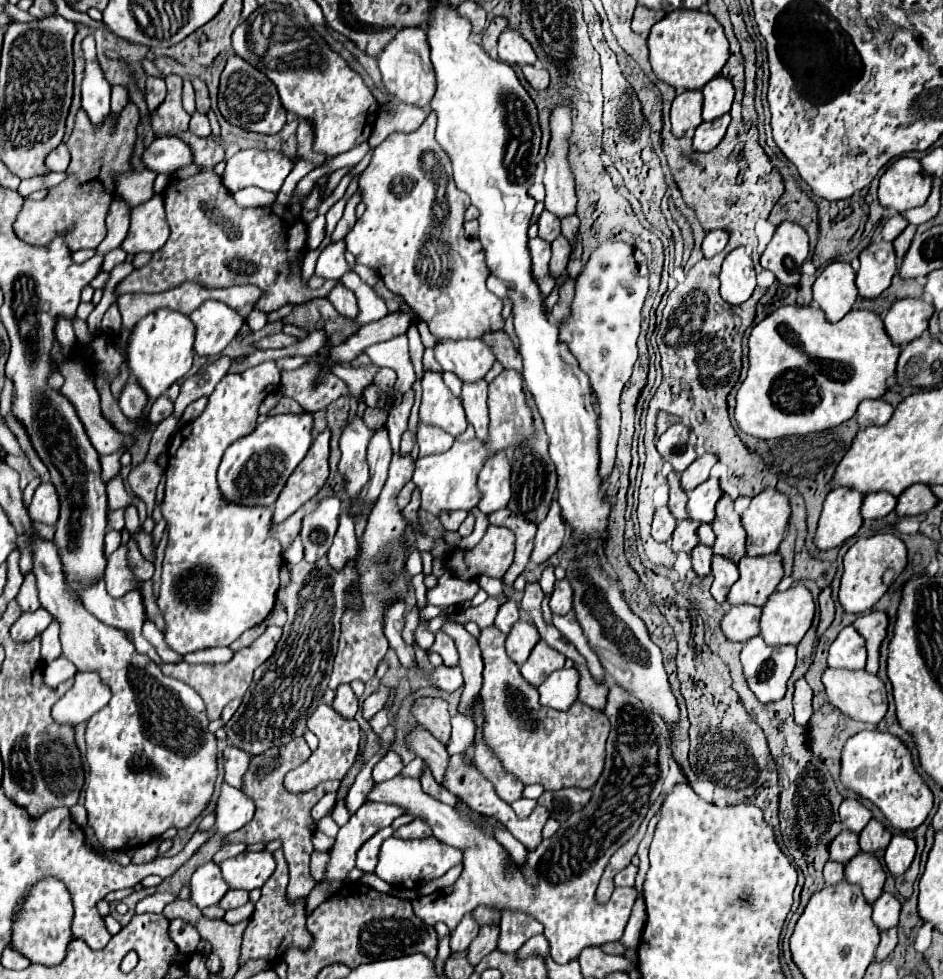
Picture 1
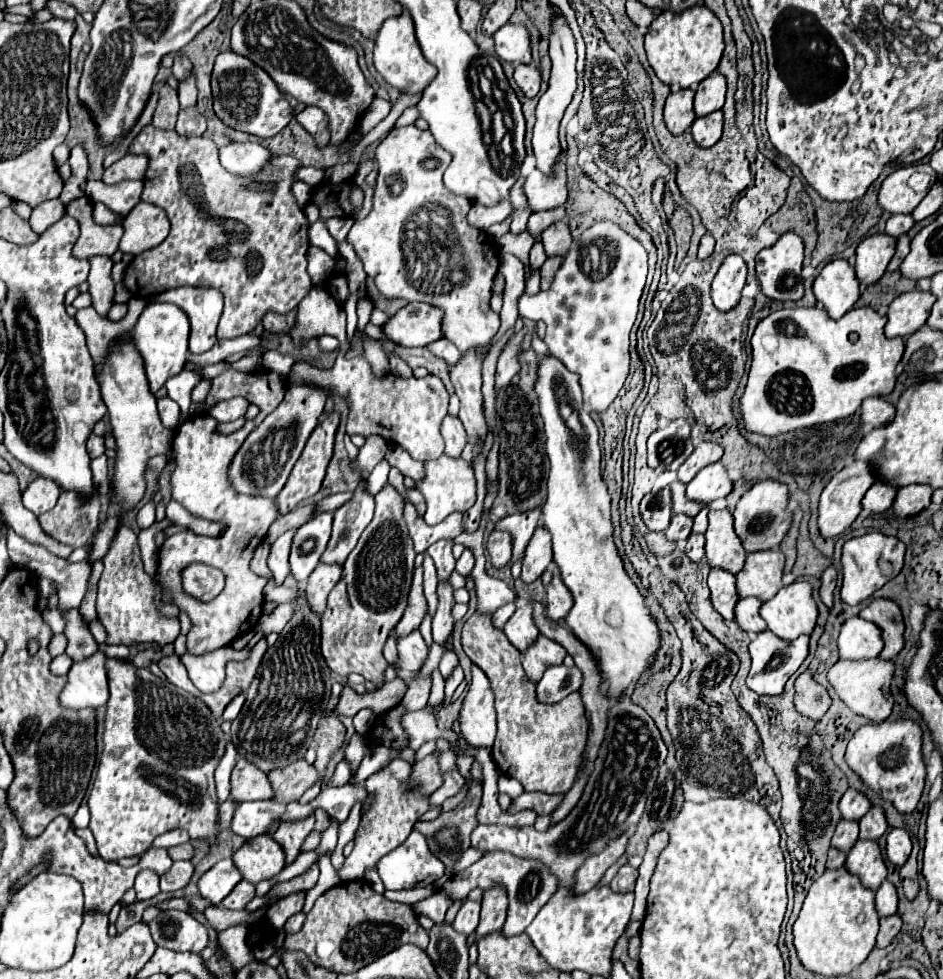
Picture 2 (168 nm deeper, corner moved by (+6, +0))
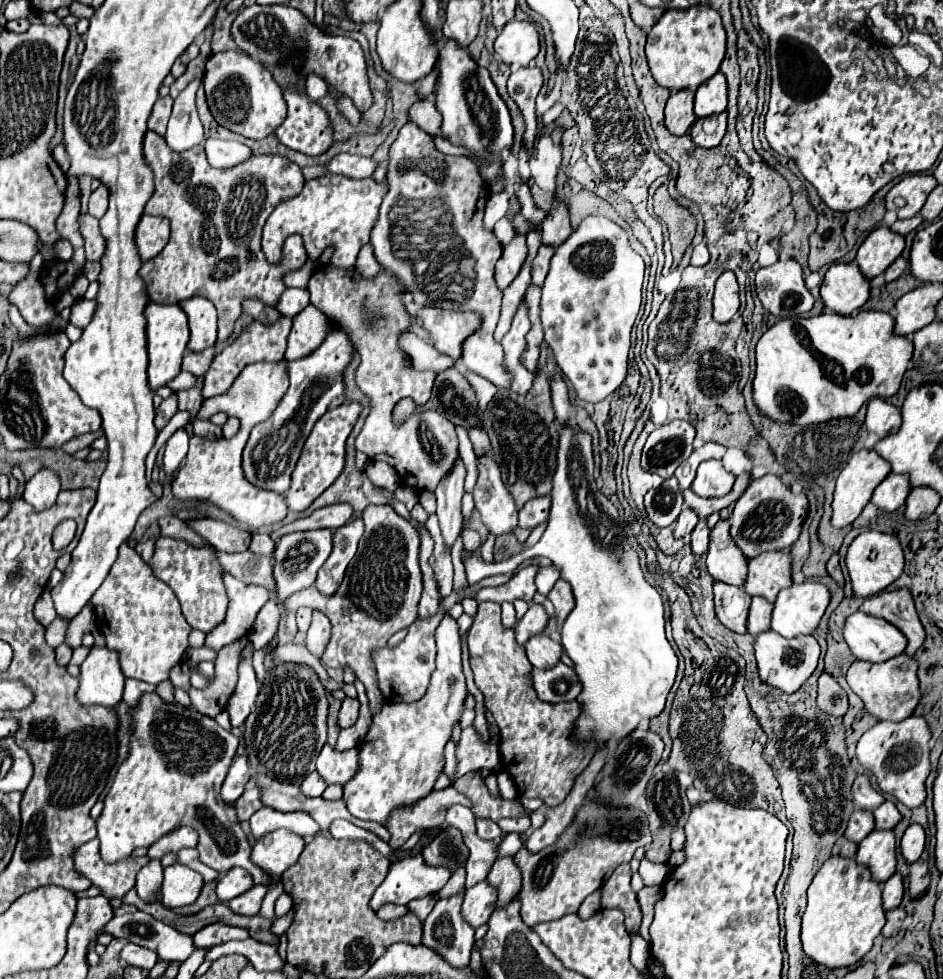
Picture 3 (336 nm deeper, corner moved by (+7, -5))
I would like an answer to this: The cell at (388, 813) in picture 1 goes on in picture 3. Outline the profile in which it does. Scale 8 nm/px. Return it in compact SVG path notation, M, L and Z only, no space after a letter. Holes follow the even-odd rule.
M475 727L463 729L459 747L457 747L457 757L459 757L459 771L457 777L469 773L469 771L479 771L479 769L499 769L501 767L501 753L499 745L495 743L483 743L481 735L475 731Z

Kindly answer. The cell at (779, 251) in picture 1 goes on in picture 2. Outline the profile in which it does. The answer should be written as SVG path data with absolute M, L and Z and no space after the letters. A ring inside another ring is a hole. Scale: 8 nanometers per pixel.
M794 232L782 234L774 246L760 250L756 256L756 276L758 276L762 292L768 298L782 300L782 302L802 298L802 294L804 294L802 276L800 276L802 260L804 260L804 244L802 244L802 238Z

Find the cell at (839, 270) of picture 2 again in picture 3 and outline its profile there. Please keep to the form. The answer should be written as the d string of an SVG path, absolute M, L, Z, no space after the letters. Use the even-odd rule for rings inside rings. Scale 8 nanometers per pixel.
M837 263L825 273L821 285L825 311L849 315L861 309L869 299L869 279L859 271L857 263Z

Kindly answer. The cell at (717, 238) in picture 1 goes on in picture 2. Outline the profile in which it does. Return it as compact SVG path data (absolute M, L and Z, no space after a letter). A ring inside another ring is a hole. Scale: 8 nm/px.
M704 234L702 240L700 240L700 248L698 248L698 260L708 258L714 252L714 244L716 244L714 236L712 234Z

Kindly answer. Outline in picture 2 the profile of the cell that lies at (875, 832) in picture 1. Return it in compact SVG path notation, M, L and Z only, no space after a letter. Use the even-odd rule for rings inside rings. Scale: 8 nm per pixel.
M880 806L868 810L868 814L860 820L860 840L878 840L886 832L888 824Z

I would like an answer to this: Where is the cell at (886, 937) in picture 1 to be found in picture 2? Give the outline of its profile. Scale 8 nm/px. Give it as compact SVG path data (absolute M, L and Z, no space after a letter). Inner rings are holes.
M898 914L890 916L890 918L882 918L880 920L880 932L878 932L878 940L876 940L876 948L886 948L900 932L902 920Z

